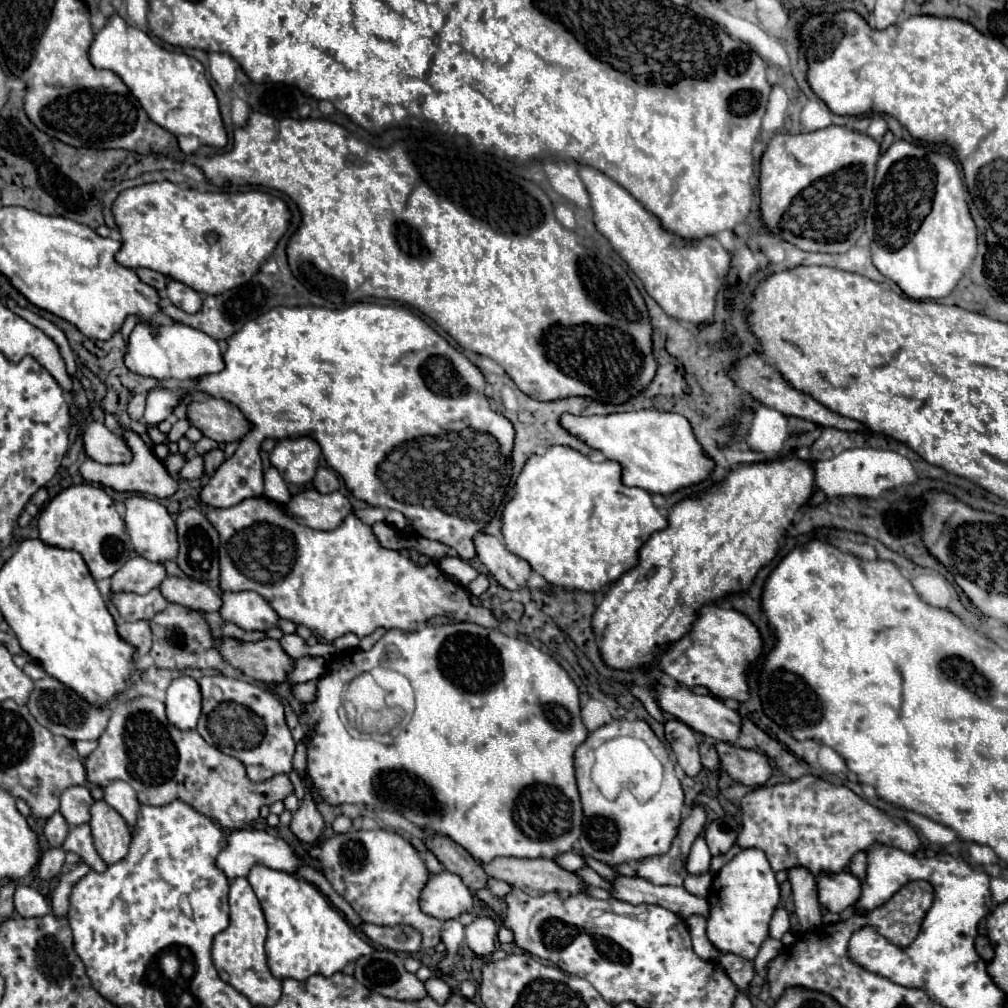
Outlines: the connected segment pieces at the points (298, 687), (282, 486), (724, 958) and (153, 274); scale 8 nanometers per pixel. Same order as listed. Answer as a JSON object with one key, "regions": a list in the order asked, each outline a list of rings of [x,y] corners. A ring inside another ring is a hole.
{"regions":[[[[316,681],[292,684],[291,691],[294,699],[298,699],[298,701],[312,701],[316,695]]],[[[270,467],[264,473],[264,497],[278,501],[278,503],[286,503],[290,499],[290,491],[274,467]]],[[[732,953],[718,955],[718,963],[720,963],[720,967],[724,967],[728,977],[738,987],[738,991],[744,993],[754,977],[754,963],[748,959],[740,959],[738,955],[732,955]]],[[[136,269],[136,273],[138,273],[140,281],[144,281],[146,285],[156,287],[158,291],[162,291],[166,287],[166,281],[168,279],[162,273],[158,273],[158,271],[152,271],[152,269]]]]}

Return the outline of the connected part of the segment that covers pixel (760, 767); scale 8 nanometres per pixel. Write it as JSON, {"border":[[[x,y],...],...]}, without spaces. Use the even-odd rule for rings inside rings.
{"border":[[[724,741],[716,743],[716,751],[726,773],[744,785],[764,785],[772,773],[768,759],[758,751],[742,749]]]}

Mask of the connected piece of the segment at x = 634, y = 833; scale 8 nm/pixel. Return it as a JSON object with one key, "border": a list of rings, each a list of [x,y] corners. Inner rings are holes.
{"border":[[[614,719],[612,723],[592,731],[588,735],[588,739],[576,749],[574,767],[576,767],[576,781],[578,781],[578,791],[580,791],[580,799],[582,799],[582,807],[584,807],[584,829],[582,829],[582,837],[580,837],[580,849],[586,857],[598,859],[606,865],[620,865],[620,863],[628,863],[628,861],[642,861],[646,857],[664,855],[670,851],[672,839],[676,837],[676,831],[682,821],[684,791],[674,773],[674,763],[672,763],[668,751],[658,741],[658,737],[654,735],[654,731],[648,727],[646,721]],[[620,735],[628,735],[628,737],[646,741],[646,745],[652,749],[652,753],[660,759],[660,763],[664,767],[662,787],[646,803],[636,801],[628,789],[622,791],[622,797],[610,801],[600,793],[600,789],[590,779],[590,769],[594,765],[594,749],[598,749],[608,739],[614,739]]]}

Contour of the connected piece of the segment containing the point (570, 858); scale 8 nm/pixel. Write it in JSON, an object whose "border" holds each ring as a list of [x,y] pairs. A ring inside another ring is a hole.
{"border":[[[570,851],[570,853],[564,853],[564,855],[556,857],[556,861],[560,863],[560,867],[564,867],[564,869],[568,869],[568,871],[578,871],[578,869],[586,867],[586,861],[584,861],[584,857],[582,857],[580,853],[574,853],[574,851]]]}

